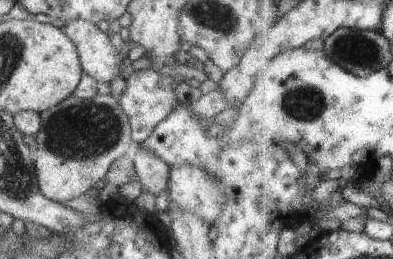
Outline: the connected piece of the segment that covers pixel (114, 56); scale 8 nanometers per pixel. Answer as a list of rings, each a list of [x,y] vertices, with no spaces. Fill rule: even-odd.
[[[75,20],[62,30],[77,48],[82,70],[97,83],[110,83],[122,77],[123,51],[117,50],[108,34],[101,32],[93,22]]]

